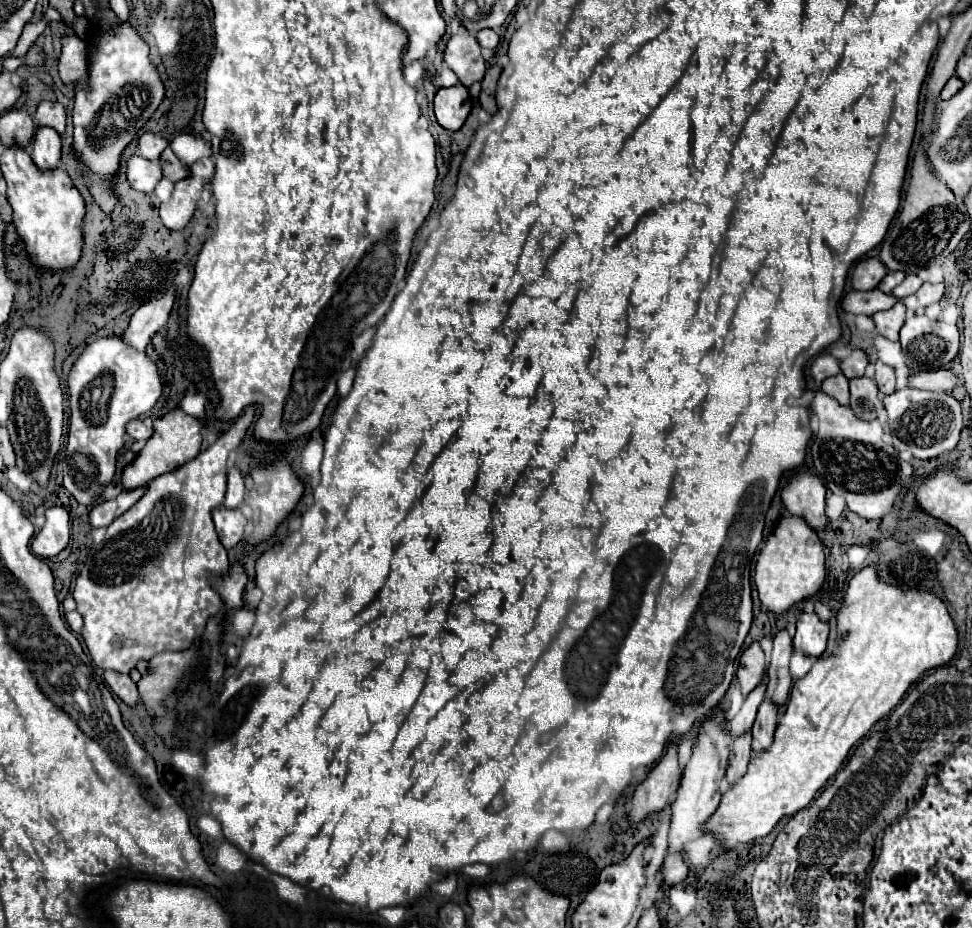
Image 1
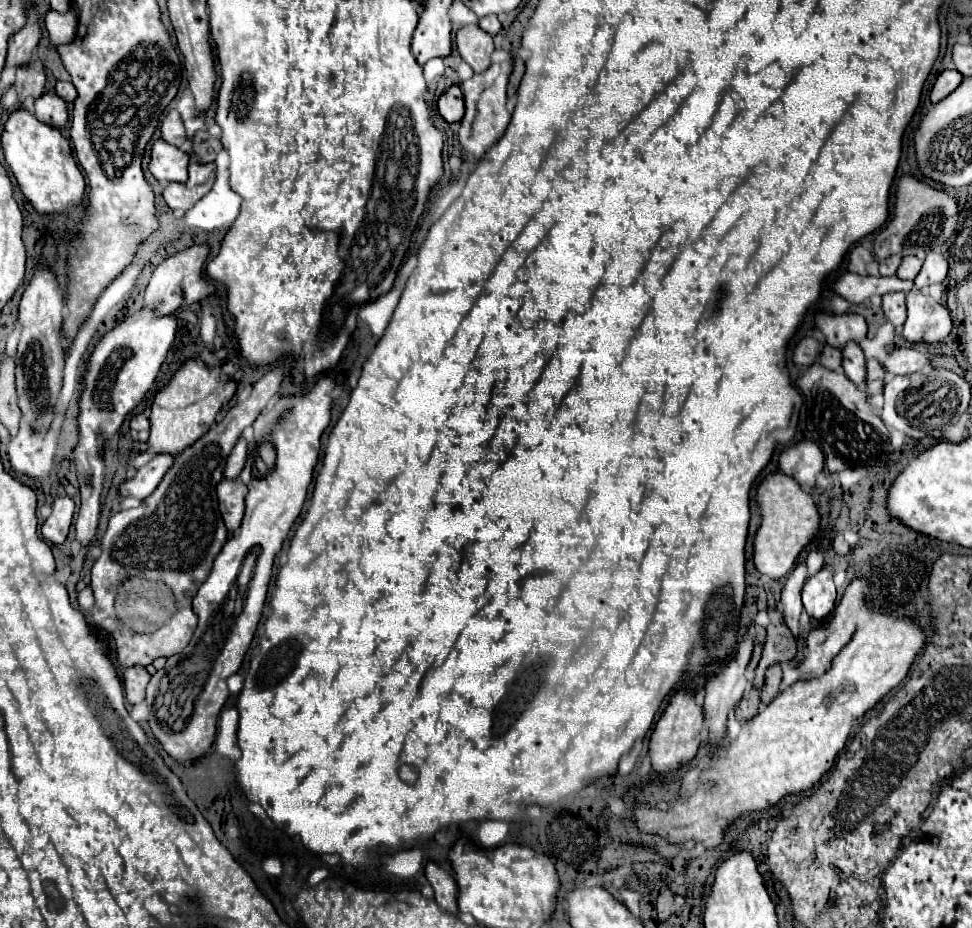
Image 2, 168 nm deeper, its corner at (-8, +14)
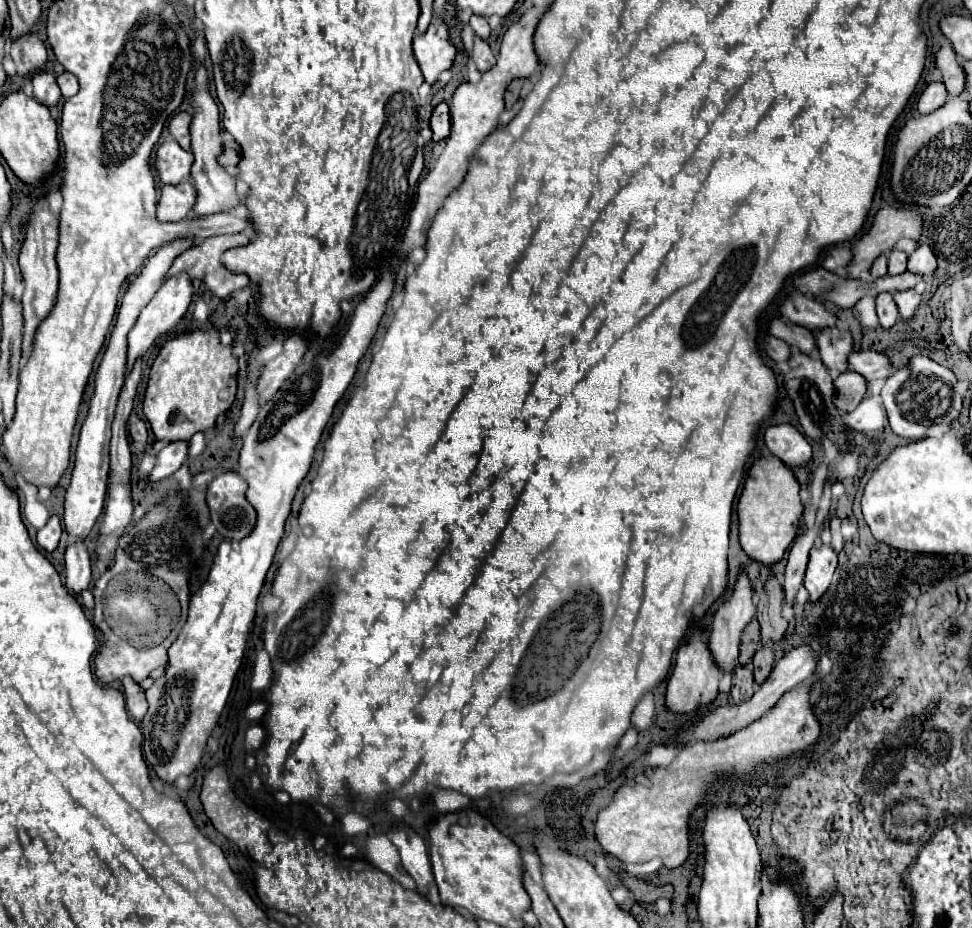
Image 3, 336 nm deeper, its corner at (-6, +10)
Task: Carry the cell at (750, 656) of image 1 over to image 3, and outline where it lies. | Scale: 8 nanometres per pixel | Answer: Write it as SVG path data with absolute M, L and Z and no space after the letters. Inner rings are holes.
M753 618L751 624L743 630L743 640L741 640L741 654L739 654L739 664L741 666L747 666L753 658L753 654L757 652L757 646L759 646L759 622Z

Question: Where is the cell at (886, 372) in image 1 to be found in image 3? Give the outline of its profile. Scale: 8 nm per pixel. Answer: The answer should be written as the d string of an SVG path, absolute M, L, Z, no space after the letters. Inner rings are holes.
M845 372L835 380L835 388L839 388L837 396L835 396L835 406L847 414L851 410L855 410L855 406L859 406L859 402L863 400L865 392L867 392L867 380L859 374L859 372Z

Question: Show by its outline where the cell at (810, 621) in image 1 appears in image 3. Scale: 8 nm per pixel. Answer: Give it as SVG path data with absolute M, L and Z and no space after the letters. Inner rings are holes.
M819 546L811 550L805 574L805 588L809 592L811 602L817 602L827 592L835 568L837 568L837 554L833 552L833 548Z

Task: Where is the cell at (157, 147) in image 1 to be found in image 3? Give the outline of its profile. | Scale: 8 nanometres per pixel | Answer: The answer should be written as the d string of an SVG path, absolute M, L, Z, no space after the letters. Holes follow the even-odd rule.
M177 112L169 122L169 132L181 148L189 148L189 120L189 112Z

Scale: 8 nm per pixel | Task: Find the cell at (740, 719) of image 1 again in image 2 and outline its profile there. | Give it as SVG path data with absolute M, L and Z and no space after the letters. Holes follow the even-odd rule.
M769 608L769 626L767 626L767 640L763 644L763 656L759 660L759 666L755 670L755 680L753 684L757 688L763 686L765 680L765 670L775 664L775 662L783 662L783 660L791 660L795 658L795 636L791 634L791 630L787 628L783 614L779 608Z

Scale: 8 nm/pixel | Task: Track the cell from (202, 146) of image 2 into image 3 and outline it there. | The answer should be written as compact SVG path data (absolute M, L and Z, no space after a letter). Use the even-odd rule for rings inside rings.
M225 140L223 142L223 152L219 154L219 164L223 164L223 166L237 166L239 160L241 160L239 146L233 140Z

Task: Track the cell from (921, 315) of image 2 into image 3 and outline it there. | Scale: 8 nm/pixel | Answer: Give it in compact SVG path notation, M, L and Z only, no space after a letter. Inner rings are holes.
M907 290L907 292L897 292L893 294L895 296L895 302L899 306L899 314L905 322L909 322L915 312L917 312L917 306L921 304L921 294L917 294L915 290Z

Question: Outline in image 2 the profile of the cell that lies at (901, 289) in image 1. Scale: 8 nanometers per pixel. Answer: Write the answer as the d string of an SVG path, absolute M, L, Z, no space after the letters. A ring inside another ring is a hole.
M905 256L905 258L901 260L901 266L899 266L899 270L897 270L897 276L899 276L901 280L913 280L913 278L917 276L921 264L923 264L923 262L921 262L917 256Z

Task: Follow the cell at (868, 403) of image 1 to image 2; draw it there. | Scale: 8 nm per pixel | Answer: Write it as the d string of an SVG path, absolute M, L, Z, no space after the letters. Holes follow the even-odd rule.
M849 342L843 346L841 354L843 354L845 376L849 376L849 380L853 380L853 384L857 384L857 388L865 390L865 356L863 356L863 350L859 348L859 344Z

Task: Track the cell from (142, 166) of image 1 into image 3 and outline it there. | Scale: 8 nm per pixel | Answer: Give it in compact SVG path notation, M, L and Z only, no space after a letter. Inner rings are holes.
M163 142L157 148L157 156L155 156L155 170L157 176L163 184L181 184L183 180L189 180L189 172L191 172L191 164L193 164L193 154L183 150L179 144L171 142Z

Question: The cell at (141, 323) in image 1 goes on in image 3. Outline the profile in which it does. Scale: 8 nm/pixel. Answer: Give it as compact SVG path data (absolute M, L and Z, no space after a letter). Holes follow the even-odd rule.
M243 234L211 236L211 238L207 238L207 240L203 240L203 242L195 244L195 246L191 246L191 248L187 248L183 254L179 254L179 256L175 258L175 262L171 264L171 268L169 268L167 276L165 276L165 280L173 278L173 276L177 276L177 274L181 274L181 272L187 272L187 274L189 274L189 280L199 278L199 280L201 280L201 282L203 282L215 296L219 296L219 298L227 298L233 290L247 286L247 284L249 284L249 278L247 278L245 274L225 272L225 268L223 268L223 264L221 264L221 256L223 256L225 250L235 248L235 246L239 246L239 244L247 244L247 242L249 242L249 238L243 236Z

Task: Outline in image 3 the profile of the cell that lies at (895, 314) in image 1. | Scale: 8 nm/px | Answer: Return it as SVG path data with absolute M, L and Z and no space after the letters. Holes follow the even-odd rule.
M883 292L877 296L877 316L879 316L879 322L883 328L895 326L895 322L899 320L899 308L893 300L893 294Z

